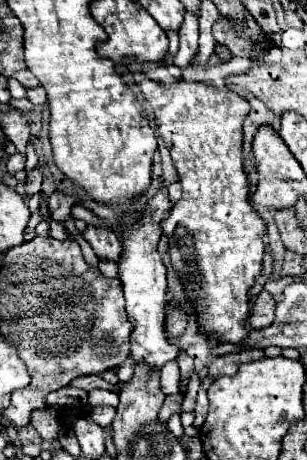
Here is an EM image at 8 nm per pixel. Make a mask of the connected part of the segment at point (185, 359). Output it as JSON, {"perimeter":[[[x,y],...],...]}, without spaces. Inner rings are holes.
{"perimeter":[[[180,350],[180,354],[176,356],[176,362],[178,362],[178,368],[180,368],[180,384],[182,384],[182,388],[186,388],[190,376],[194,372],[194,362],[184,350]]]}

